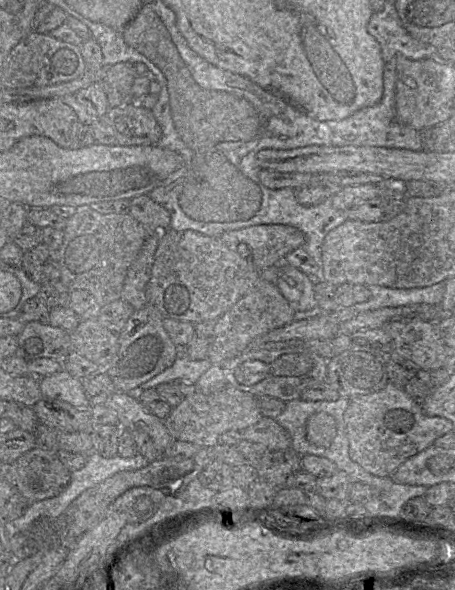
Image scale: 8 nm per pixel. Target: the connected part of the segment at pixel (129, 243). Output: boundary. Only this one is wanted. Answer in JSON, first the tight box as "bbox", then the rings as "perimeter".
{"bbox":[59,205,152,307],"perimeter":[[[90,205],[76,207],[76,213],[68,218],[64,229],[64,241],[59,247],[60,280],[70,291],[89,291],[102,307],[120,300],[124,286],[124,280],[131,264],[136,259],[146,238],[152,233],[136,220],[131,214],[111,213],[101,214]]]}

